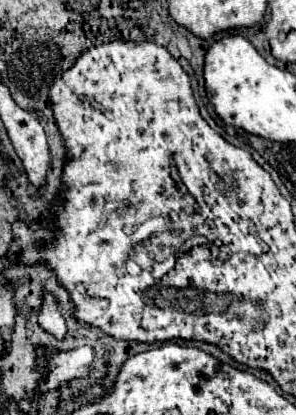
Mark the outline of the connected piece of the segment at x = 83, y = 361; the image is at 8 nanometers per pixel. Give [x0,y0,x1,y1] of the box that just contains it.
[39,346,93,390]

